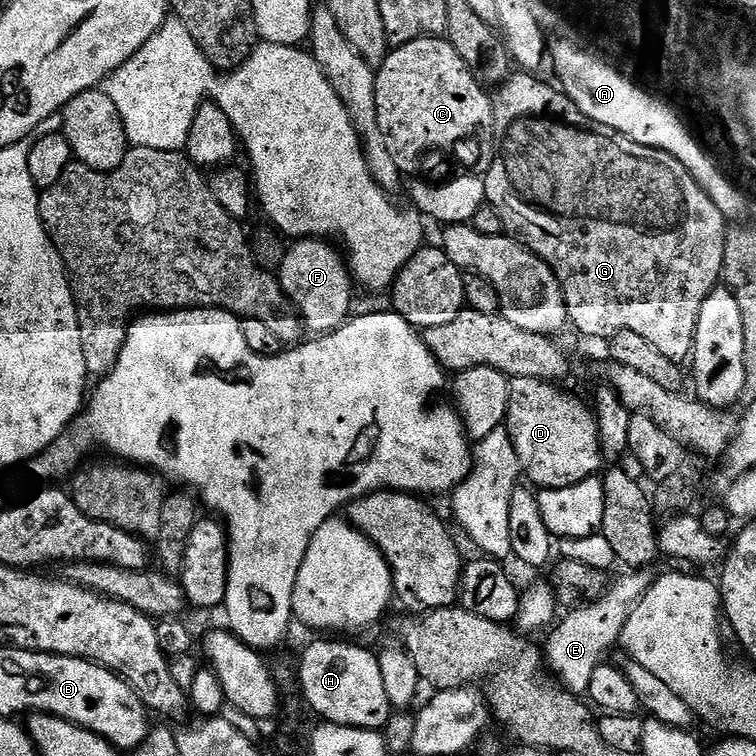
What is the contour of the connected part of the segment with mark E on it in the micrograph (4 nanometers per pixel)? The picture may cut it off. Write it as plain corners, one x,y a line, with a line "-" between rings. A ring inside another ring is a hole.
628,570
624,574
621,580
611,581
608,591
602,598
598,598
598,602
585,604
583,608
571,609
567,613
568,617
564,621
561,619
547,633
549,634
548,652
546,648
547,667
551,675
556,675
555,679
570,692
587,693
590,674
594,674
594,670
605,659
604,654
620,644
620,635
634,606
638,606
641,598
648,593
654,579
653,573
648,570

